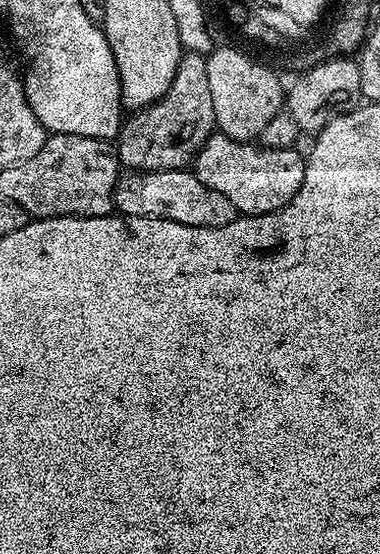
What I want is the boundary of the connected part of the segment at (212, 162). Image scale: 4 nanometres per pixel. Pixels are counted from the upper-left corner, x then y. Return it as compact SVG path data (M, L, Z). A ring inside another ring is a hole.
M214 131L207 142L193 157L191 171L211 190L219 190L237 208L238 213L246 216L262 216L279 210L295 198L303 186L306 157L297 153L296 147L289 149L267 149L253 142L232 140L223 133Z

